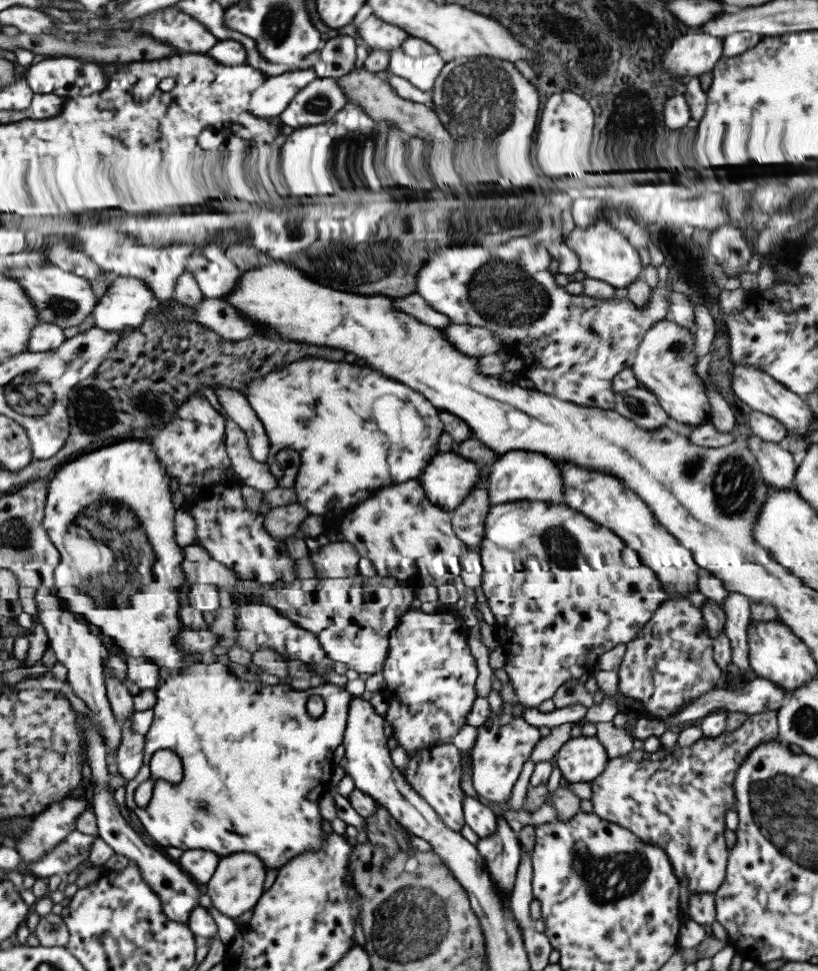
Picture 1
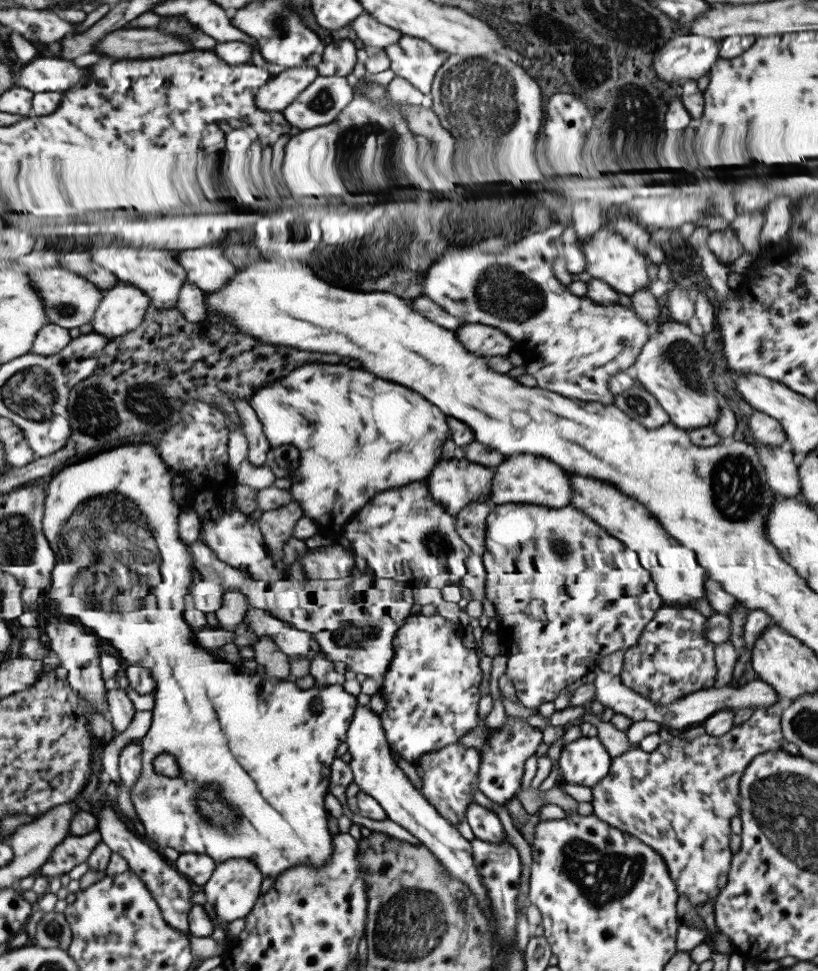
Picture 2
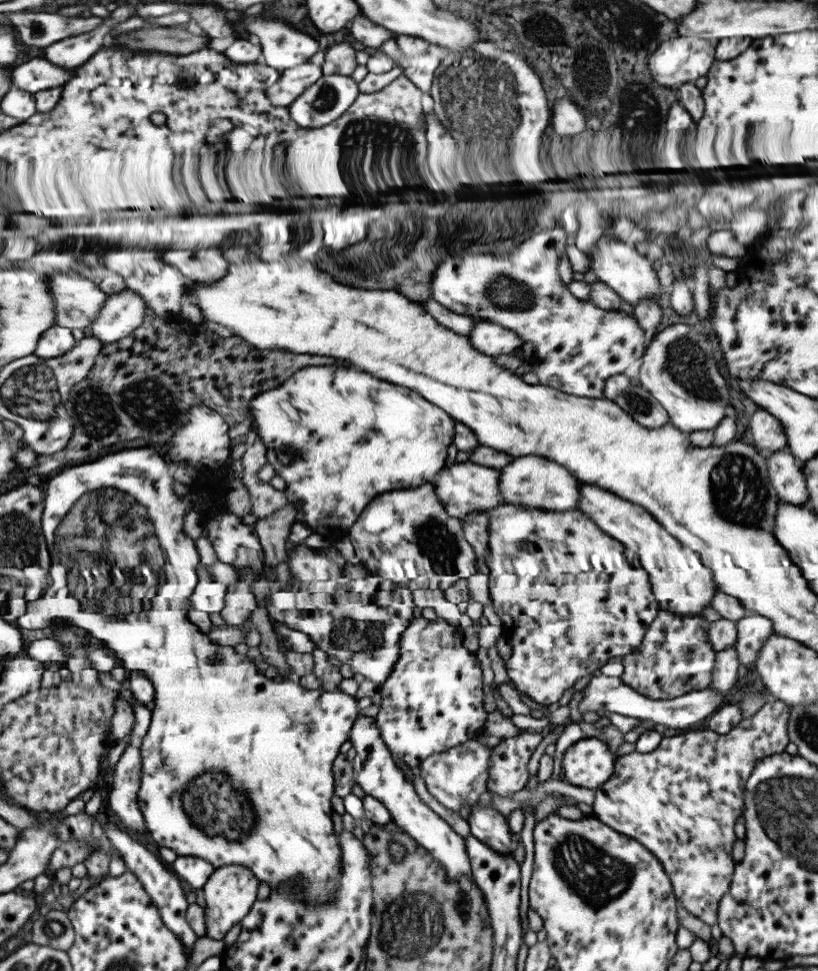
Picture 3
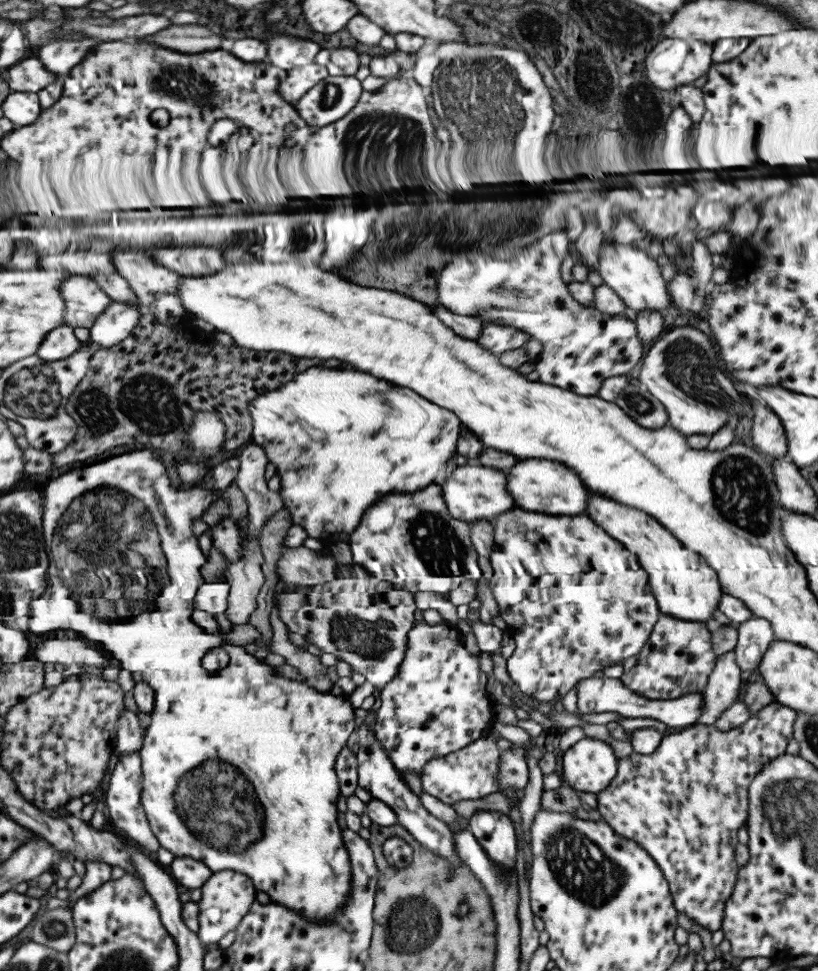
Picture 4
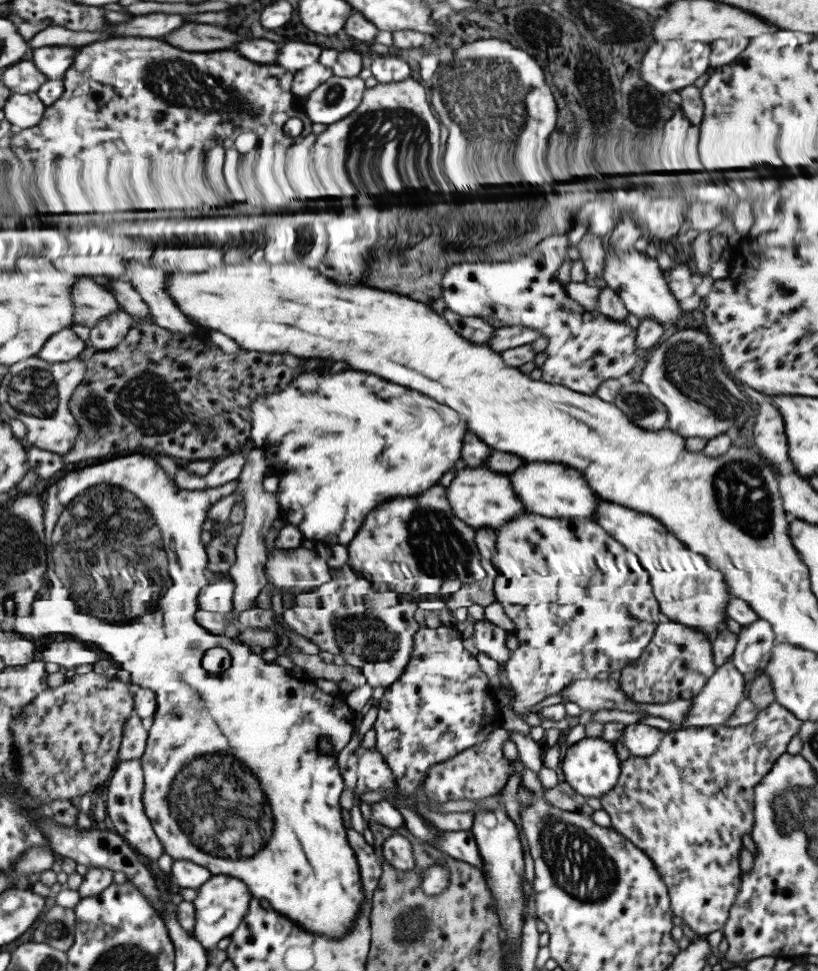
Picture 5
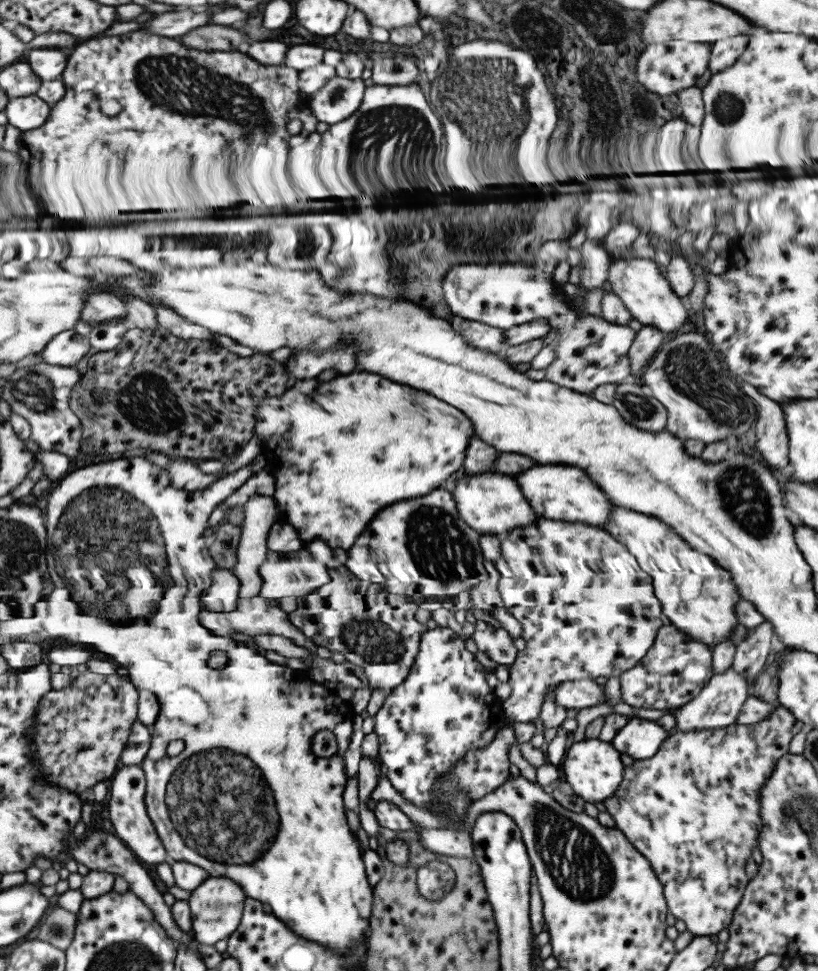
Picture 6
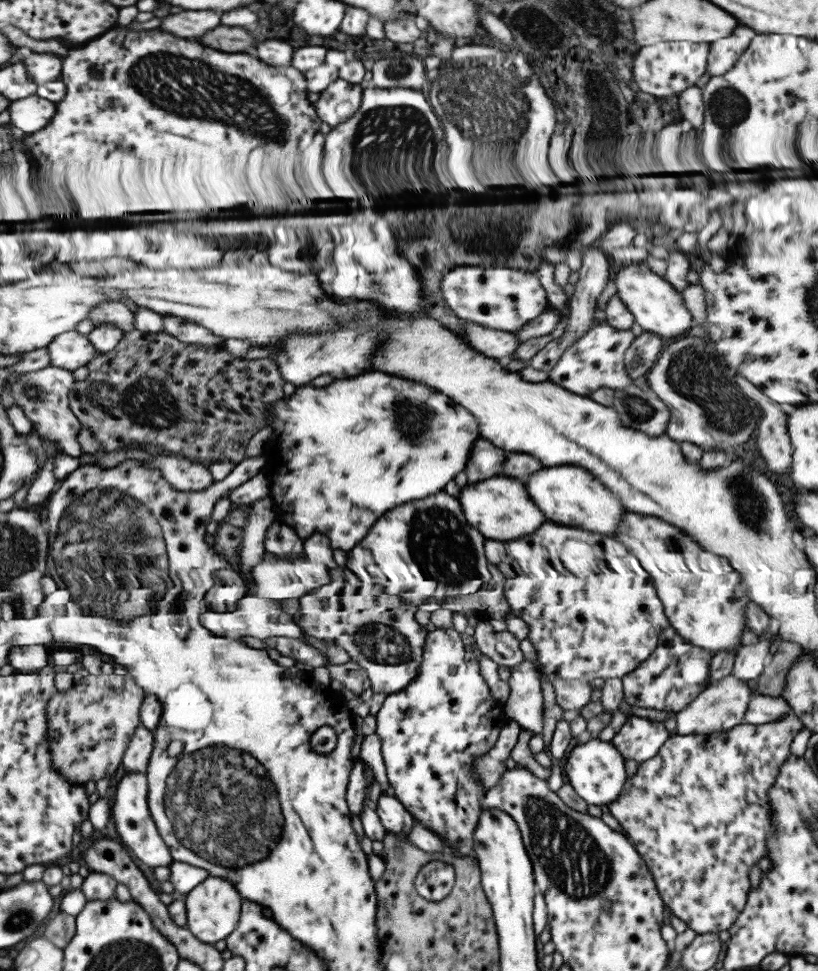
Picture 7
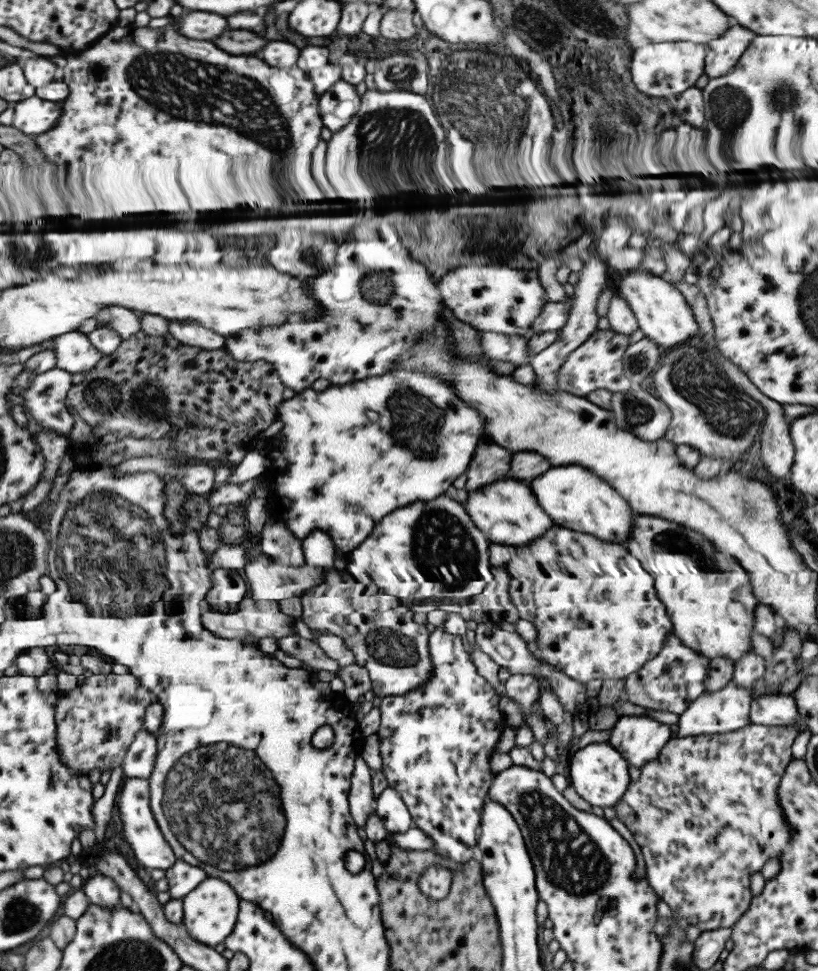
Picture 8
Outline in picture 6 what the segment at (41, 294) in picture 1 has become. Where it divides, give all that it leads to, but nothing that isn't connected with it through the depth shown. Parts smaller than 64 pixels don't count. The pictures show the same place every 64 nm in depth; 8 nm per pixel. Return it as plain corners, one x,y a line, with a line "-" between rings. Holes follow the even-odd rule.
92,293
86,297
79,320
93,326
105,320
125,319
126,314
124,303
111,293

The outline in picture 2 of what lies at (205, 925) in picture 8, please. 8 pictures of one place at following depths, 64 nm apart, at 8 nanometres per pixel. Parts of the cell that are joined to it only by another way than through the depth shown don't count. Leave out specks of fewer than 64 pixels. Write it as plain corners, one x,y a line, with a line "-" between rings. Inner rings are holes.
231,858
228,861
222,861
215,864
215,868
211,873
211,876
207,879
207,882
203,885
203,893
205,894
205,902
212,904
213,910
215,910
215,916
219,918
219,925
217,921
213,921
213,931
211,931
210,937
215,941
221,941
223,939
223,924
227,922
233,922
237,918
243,918
247,916
249,910
259,893
259,885
261,884
262,876
259,874
257,866
251,860
245,860
245,858

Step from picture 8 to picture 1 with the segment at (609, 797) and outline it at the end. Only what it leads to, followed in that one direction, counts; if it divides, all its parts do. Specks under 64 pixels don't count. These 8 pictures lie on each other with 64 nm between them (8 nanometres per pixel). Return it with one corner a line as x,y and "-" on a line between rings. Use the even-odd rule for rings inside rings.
595,736
569,738
555,754
563,784
589,782
600,777
608,758

